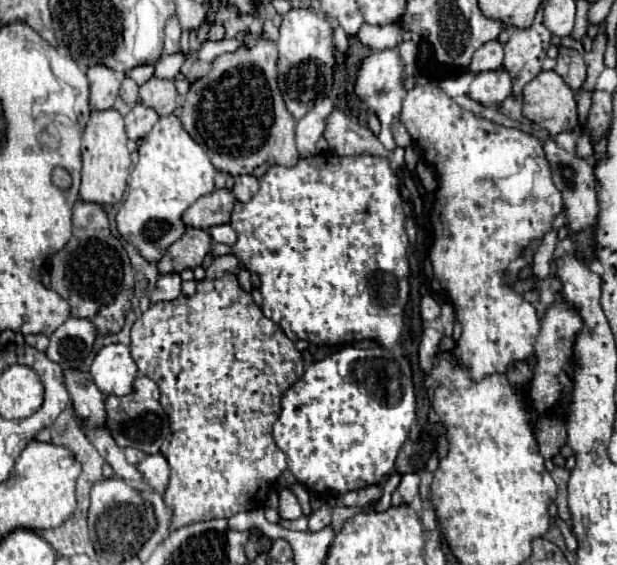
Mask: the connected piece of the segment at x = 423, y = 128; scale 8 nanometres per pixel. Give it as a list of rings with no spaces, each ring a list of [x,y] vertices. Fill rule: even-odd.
[[[415,85],[407,91],[401,123],[407,127],[413,143],[417,141],[419,155],[439,175],[439,189],[431,213],[433,245],[429,257],[433,263],[433,275],[451,297],[455,317],[463,327],[459,341],[449,353],[455,363],[469,369],[471,381],[481,381],[493,373],[507,373],[509,365],[533,355],[541,325],[535,307],[527,303],[523,295],[505,287],[503,271],[533,239],[541,239],[551,229],[553,219],[563,207],[561,193],[551,181],[543,145],[535,135],[507,129],[463,111],[435,85]]]

